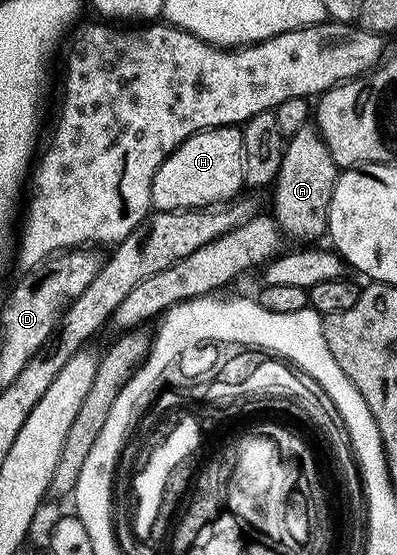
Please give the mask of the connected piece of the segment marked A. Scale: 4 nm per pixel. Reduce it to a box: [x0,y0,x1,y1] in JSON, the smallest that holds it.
[271,123,338,243]

